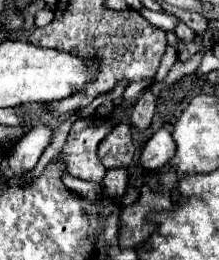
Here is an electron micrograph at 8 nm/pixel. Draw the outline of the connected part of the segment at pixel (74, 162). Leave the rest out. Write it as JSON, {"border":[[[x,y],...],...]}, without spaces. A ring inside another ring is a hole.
{"border":[[[80,119],[72,125],[62,149],[66,155],[66,171],[72,177],[101,183],[107,170],[98,158],[98,145],[110,131],[112,125],[106,119]]]}

